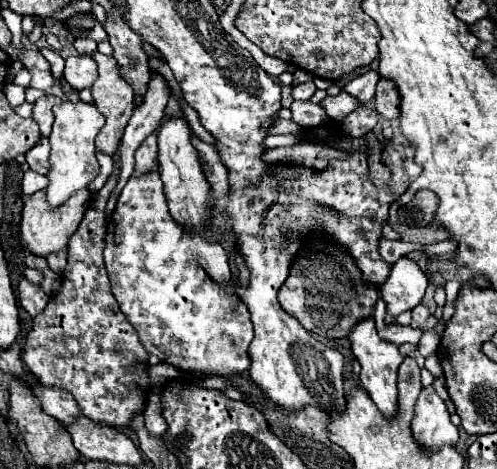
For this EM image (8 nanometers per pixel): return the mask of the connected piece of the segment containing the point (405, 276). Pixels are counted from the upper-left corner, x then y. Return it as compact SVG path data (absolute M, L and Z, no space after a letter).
M401 256L393 266L389 278L381 286L381 298L387 302L387 312L397 316L421 304L429 286L427 274L413 258Z

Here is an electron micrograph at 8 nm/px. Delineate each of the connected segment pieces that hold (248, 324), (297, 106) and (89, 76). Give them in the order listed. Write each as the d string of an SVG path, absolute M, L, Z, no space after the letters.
M149 170L131 176L123 188L113 220L107 228L105 266L109 272L113 296L121 312L137 330L141 344L149 354L159 356L161 362L173 364L181 372L192 372L197 378L213 378L225 374L243 374L251 366L249 344L253 340L253 322L247 306L221 280L229 276L223 246L205 244L205 240L189 240L165 208L165 192L159 170Z
M293 102L291 104L291 120L297 122L303 128L313 128L319 126L327 120L327 114L323 110L321 104L313 104L313 102Z
M69 56L65 60L65 72L63 78L71 84L73 90L83 90L93 86L93 82L97 80L99 72L97 72L97 64L93 62L91 56Z

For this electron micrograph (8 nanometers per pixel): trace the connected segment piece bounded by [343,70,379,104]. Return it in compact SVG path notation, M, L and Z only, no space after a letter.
M367 70L363 74L359 74L357 78L353 78L343 90L355 98L359 98L361 104L369 102L375 96L375 86L379 82L379 76L375 70Z

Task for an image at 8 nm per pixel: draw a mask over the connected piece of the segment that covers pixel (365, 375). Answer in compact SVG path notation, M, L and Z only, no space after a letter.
M363 320L361 324L357 324L357 328L353 328L353 332L349 334L351 340L351 352L355 354L355 358L361 362L361 388L369 394L369 398L375 402L375 406L379 408L379 412L385 418L393 418L397 416L397 404L399 404L399 390L397 390L397 368L403 360L403 356L399 354L399 348L391 342L385 342L379 338L377 328L375 328L375 320Z

